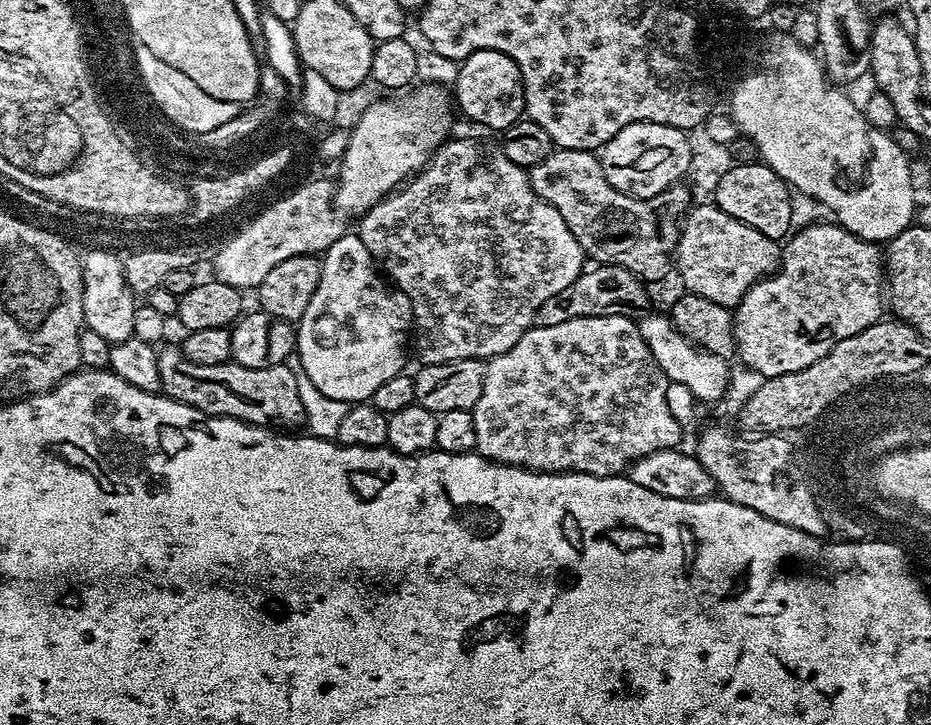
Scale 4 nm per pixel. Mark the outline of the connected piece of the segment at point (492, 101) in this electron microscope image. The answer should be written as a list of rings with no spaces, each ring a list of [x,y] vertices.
[[[478,49],[459,61],[454,85],[454,104],[474,123],[481,124],[484,128],[493,128],[496,134],[503,133],[505,128],[525,115],[524,83],[514,58],[498,50]]]

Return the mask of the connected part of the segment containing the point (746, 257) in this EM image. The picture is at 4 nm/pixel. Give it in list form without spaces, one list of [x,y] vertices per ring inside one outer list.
[[[697,203],[682,221],[680,240],[676,243],[674,253],[674,268],[684,279],[684,284],[689,293],[702,298],[710,298],[710,302],[718,302],[724,308],[732,310],[740,300],[750,291],[758,281],[765,276],[771,276],[776,271],[782,255],[782,248],[777,241],[766,238],[766,234],[758,234],[754,226],[746,226],[730,214],[726,214],[715,203]]]

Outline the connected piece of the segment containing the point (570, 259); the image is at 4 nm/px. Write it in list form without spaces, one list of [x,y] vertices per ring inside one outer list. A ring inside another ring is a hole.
[[[452,138],[441,144],[440,149],[433,154],[421,172],[417,172],[399,190],[379,200],[370,211],[363,213],[359,220],[360,241],[366,246],[366,250],[370,250],[372,259],[382,269],[383,275],[404,292],[406,298],[410,298],[414,348],[416,344],[416,352],[421,356],[424,364],[445,364],[455,360],[487,362],[494,356],[506,354],[506,350],[510,350],[510,346],[514,346],[514,342],[518,342],[518,338],[522,338],[522,334],[526,334],[529,328],[533,327],[532,319],[538,306],[542,306],[546,298],[570,286],[570,282],[574,282],[574,278],[578,278],[586,268],[586,257],[582,246],[578,246],[578,238],[570,234],[570,226],[562,222],[562,214],[558,214],[554,206],[550,206],[545,200],[538,198],[538,194],[534,194],[532,183],[528,181],[528,172],[519,168],[514,162],[510,162],[510,158],[506,158],[506,154],[499,147],[491,148],[490,145],[479,144],[476,140]]]

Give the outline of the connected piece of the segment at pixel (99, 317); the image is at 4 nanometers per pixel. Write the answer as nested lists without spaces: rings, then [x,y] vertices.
[[[88,252],[82,256],[82,306],[84,323],[94,334],[102,334],[110,345],[133,339],[137,297],[128,288],[121,257],[112,252]]]

